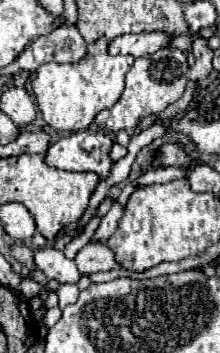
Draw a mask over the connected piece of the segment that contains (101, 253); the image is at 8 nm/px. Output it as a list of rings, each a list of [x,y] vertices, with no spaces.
[[[88,243],[84,249],[78,251],[74,261],[82,275],[96,273],[96,271],[112,271],[118,265],[112,249],[104,243]]]

